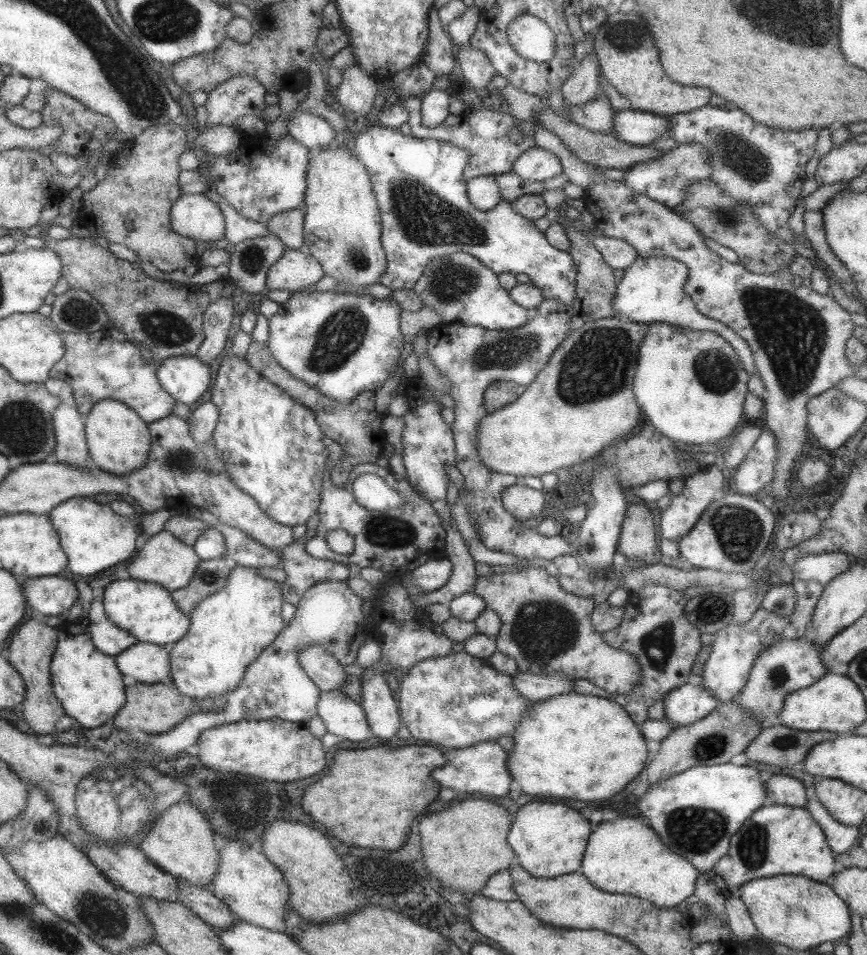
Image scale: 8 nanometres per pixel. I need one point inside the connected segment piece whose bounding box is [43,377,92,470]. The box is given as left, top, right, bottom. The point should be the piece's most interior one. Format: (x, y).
(70, 446)

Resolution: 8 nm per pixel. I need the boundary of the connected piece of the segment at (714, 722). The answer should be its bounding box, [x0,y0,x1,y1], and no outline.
[644,702,761,786]

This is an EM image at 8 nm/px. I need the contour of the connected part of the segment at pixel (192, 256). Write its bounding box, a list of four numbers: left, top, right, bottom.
[76,123,199,272]

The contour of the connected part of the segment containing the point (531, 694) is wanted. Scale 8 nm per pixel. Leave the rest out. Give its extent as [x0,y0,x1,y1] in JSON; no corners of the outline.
[511,671,574,702]

